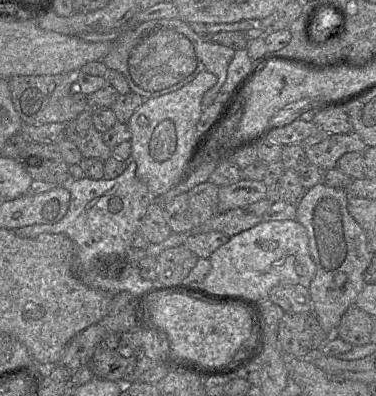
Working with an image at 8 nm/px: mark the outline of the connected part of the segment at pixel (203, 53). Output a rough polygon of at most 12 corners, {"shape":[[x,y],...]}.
{"shape":[[180,18],[127,28],[102,61],[144,99],[179,90],[201,72],[217,82],[233,49]]}

